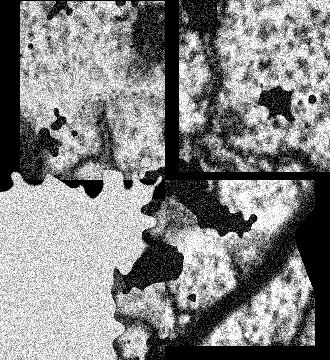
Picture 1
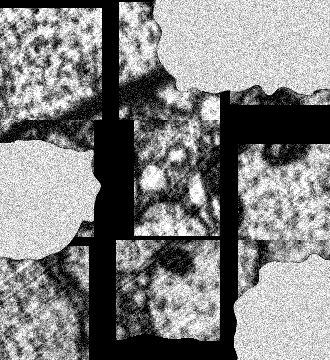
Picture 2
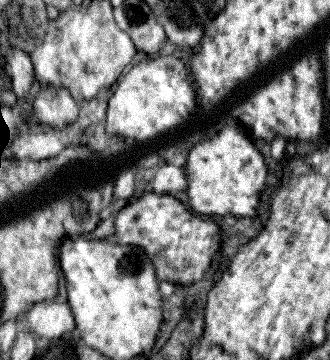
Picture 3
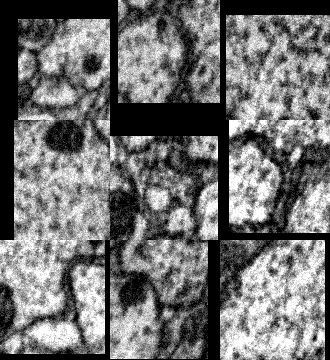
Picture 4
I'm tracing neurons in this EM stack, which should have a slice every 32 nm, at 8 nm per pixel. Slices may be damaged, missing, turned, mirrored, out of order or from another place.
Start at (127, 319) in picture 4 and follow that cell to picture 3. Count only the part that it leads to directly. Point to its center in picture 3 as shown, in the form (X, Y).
(111, 291)

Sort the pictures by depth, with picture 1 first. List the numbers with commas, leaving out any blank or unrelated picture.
1, 2, 3, 4

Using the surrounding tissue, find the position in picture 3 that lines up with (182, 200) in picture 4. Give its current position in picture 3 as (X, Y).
(170, 159)

